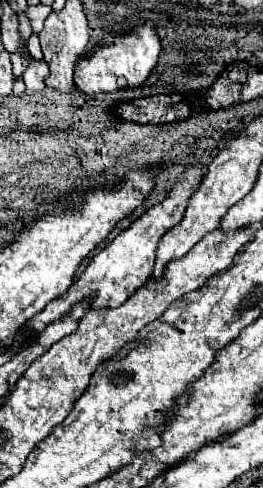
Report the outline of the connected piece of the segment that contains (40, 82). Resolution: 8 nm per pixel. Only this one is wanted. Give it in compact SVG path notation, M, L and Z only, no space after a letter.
M34 59L28 67L26 67L26 73L22 75L24 83L26 83L26 91L28 93L34 93L34 91L42 91L46 85L44 85L44 77L48 73L48 65L44 61L38 61Z

